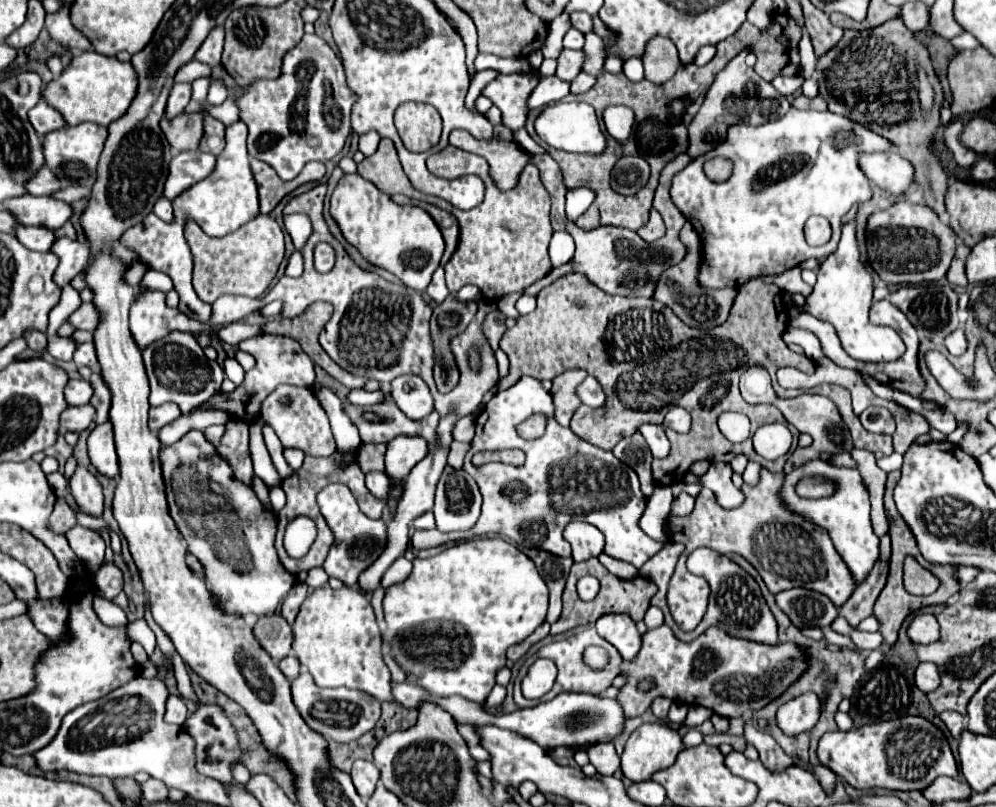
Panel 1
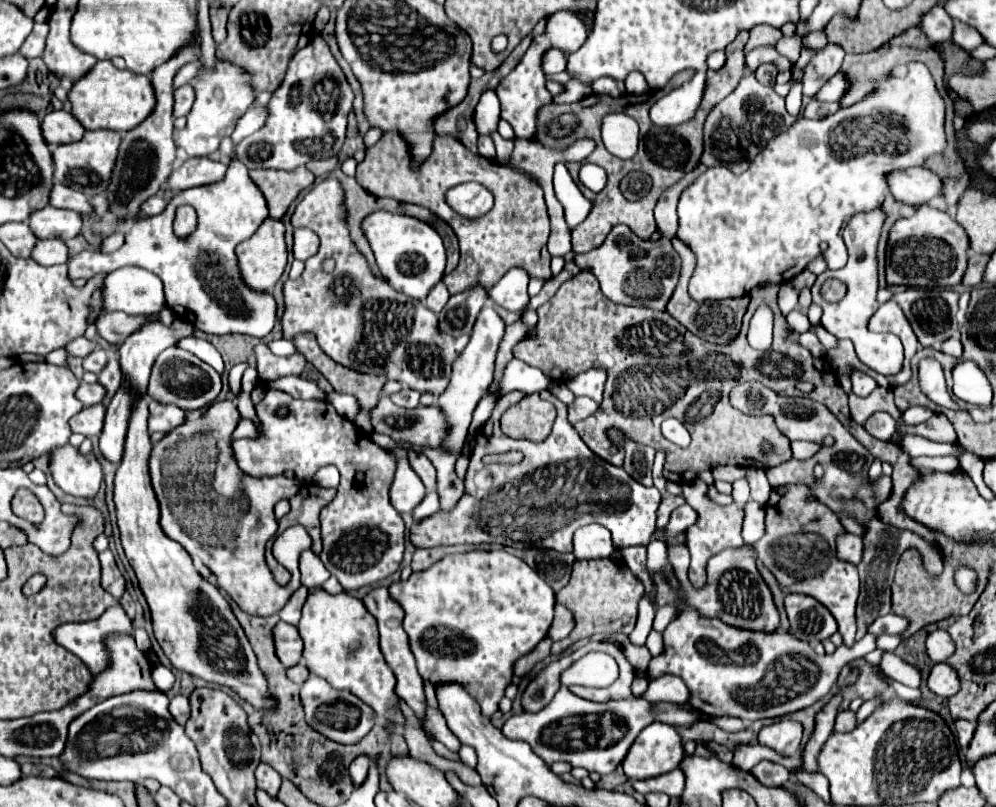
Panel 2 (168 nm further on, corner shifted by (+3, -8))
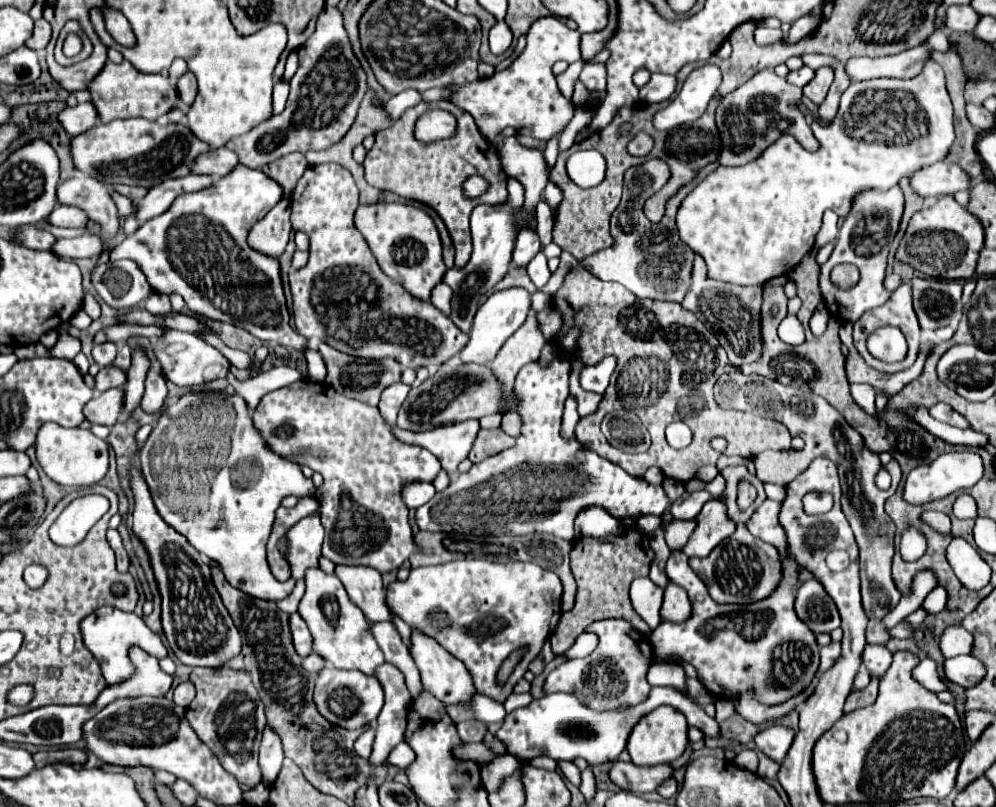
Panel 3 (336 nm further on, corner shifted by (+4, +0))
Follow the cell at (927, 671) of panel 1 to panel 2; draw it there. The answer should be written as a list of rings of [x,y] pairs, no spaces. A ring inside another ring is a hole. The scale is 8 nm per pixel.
[[[934,664],[928,674],[926,684],[934,694],[938,694],[942,698],[950,698],[952,694],[956,694],[960,690],[958,676],[952,668],[948,668],[948,664]]]

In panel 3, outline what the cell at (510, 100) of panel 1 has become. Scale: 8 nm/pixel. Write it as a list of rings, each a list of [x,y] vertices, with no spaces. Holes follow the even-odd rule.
[[[555,16],[539,18],[526,34],[525,50],[509,68],[495,72],[491,78],[479,78],[467,84],[449,84],[447,100],[475,118],[479,132],[487,142],[493,142],[505,128],[513,128],[521,136],[549,140],[553,134],[563,130],[575,114],[575,106],[561,94],[551,68],[557,60],[575,62],[581,58],[579,36],[579,30],[571,30]]]

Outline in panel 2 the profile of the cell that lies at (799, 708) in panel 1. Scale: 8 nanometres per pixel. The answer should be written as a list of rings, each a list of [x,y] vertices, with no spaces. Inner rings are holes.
[[[784,718],[780,722],[774,722],[772,726],[764,726],[758,734],[758,742],[774,748],[780,754],[792,756],[800,750],[802,734],[804,734],[804,726],[800,722]]]

